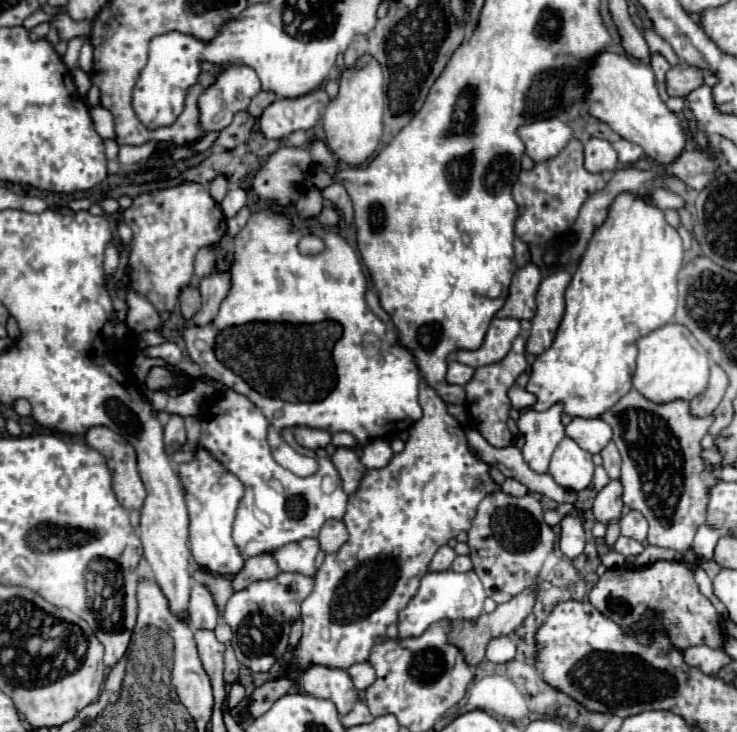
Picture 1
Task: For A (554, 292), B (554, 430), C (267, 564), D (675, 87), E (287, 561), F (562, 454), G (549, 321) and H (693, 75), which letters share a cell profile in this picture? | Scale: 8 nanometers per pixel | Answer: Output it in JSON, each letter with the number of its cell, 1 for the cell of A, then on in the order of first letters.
{"A":1,"B":2,"C":3,"D":4,"E":5,"F":6,"G":1,"H":4}

